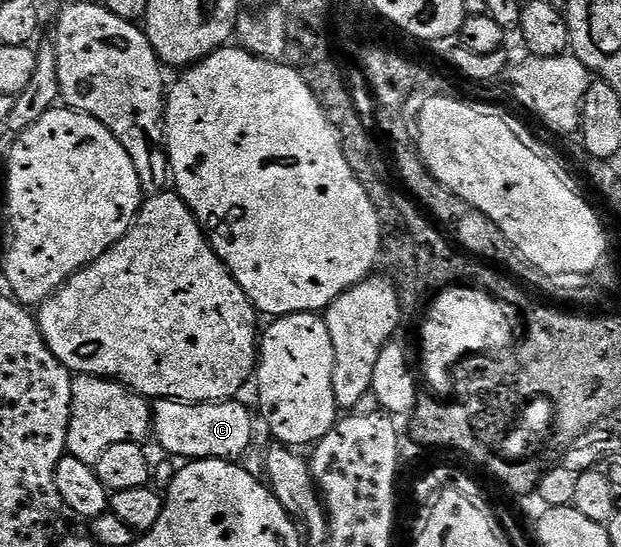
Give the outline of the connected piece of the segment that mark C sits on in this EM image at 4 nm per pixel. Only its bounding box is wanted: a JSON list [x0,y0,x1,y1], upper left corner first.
[152,399,252,461]

